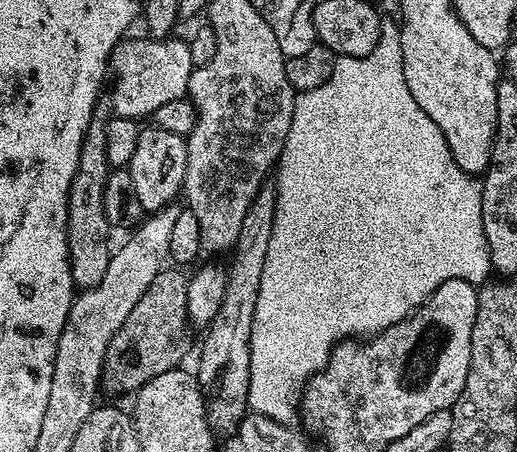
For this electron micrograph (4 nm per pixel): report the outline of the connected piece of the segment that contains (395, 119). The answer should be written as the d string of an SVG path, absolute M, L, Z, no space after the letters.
M381 42L369 54L364 56L340 56L336 59L335 69L329 78L329 82L325 82L321 86L317 86L317 90L309 90L308 92L300 92L295 97L295 105L293 106L293 122L289 126L289 134L285 138L285 146L283 152L279 156L277 176L279 172L279 180L277 179L277 202L275 203L275 221L273 222L273 238L269 242L269 254L265 254L265 266L261 274L261 290L257 294L257 306L255 307L255 317L253 318L253 330L251 331L251 385L249 386L249 394L247 395L247 406L252 413L264 415L266 418L275 419L278 423L290 425L294 416L296 419L297 413L301 408L301 395L307 381L319 372L322 372L323 367L327 365L327 359L330 358L331 352L335 349L335 345L340 340L348 338L370 338L377 332L385 331L389 326L406 321L407 316L414 308L422 309L430 296L435 293L445 282L450 280L464 280L470 284L479 286L484 283L492 275L491 267L491 252L487 248L487 239L485 238L485 226L483 225L483 211L481 210L481 198L483 197L483 185L472 173L463 172L461 166L457 166L457 162L453 158L453 154L449 150L449 146L445 142L445 134L441 134L439 127L433 122L433 118L429 118L429 114L425 114L425 110L421 110L421 106L417 106L417 102L413 98L413 94L409 94L409 86L405 82L405 74L403 73L403 51L398 42Z

